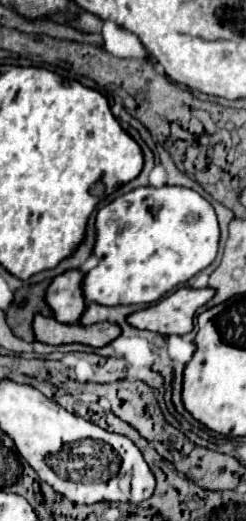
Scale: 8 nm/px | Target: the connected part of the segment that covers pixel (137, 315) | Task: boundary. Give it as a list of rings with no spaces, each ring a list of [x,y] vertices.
[[[177,289],[151,307],[135,311],[127,323],[137,329],[155,331],[161,335],[185,335],[191,331],[195,311],[215,295],[213,289]]]

